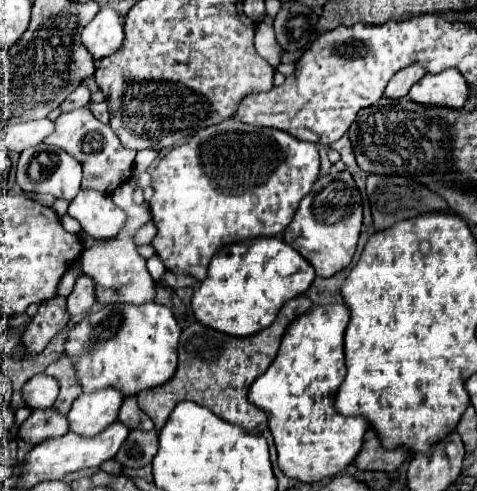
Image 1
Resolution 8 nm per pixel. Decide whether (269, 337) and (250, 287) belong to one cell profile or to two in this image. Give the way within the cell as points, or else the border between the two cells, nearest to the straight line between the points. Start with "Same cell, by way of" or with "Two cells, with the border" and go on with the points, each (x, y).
Two cells, with the border (207, 326), (230, 336), (253, 336), (272, 325), (272, 322), (274, 322), (286, 302), (296, 298), (296, 296), (305, 294)

